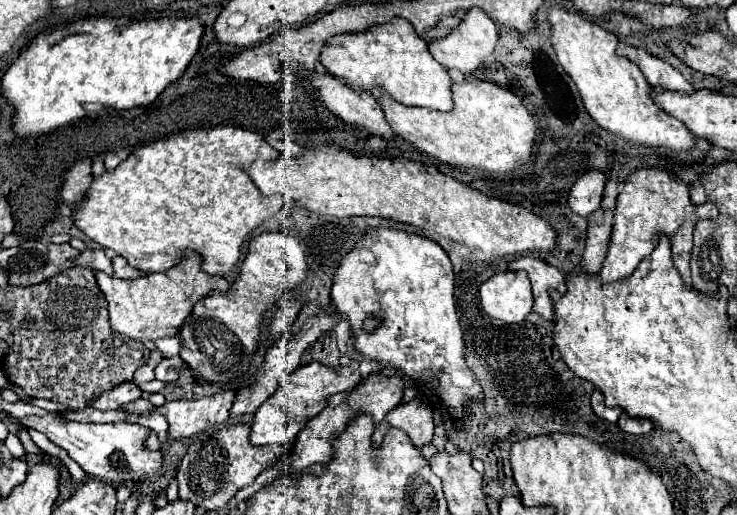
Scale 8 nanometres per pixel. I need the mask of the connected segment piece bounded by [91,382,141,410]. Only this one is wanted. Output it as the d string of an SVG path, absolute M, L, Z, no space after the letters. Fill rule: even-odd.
M127 382L119 384L119 388L113 388L111 392L105 392L97 402L91 402L91 406L99 410L117 410L137 398L141 398L141 388L135 382Z

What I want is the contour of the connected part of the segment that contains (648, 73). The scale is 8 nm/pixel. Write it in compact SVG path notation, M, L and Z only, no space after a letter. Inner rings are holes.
M619 44L617 52L625 58L629 58L633 64L637 64L653 88L661 88L661 90L667 88L667 90L683 92L683 94L695 92L695 88L683 78L681 72L677 72L671 64L647 54L645 50L639 50L639 48L633 48L627 44Z

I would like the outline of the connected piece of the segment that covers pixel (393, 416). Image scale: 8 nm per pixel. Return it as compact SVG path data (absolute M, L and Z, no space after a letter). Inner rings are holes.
M411 400L407 404L395 406L389 412L389 416L383 418L383 422L375 428L375 432L371 436L373 444L381 446L383 436L391 428L403 430L411 438L411 442L413 442L415 448L423 448L433 438L433 428L435 428L435 424L433 424L433 412L421 400Z

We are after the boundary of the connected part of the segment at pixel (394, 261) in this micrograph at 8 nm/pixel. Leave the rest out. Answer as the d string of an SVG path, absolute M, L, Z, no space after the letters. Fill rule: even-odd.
M371 230L363 240L341 260L331 288L331 304L335 310L349 320L355 350L369 360L377 360L383 368L393 368L407 374L417 388L417 396L427 402L435 412L441 410L453 422L463 424L467 420L469 402L483 400L483 388L477 376L465 364L465 340L455 310L453 298L455 278L453 266L439 244L417 234L407 234L401 230ZM367 318L377 318L379 326L373 332L363 330Z

